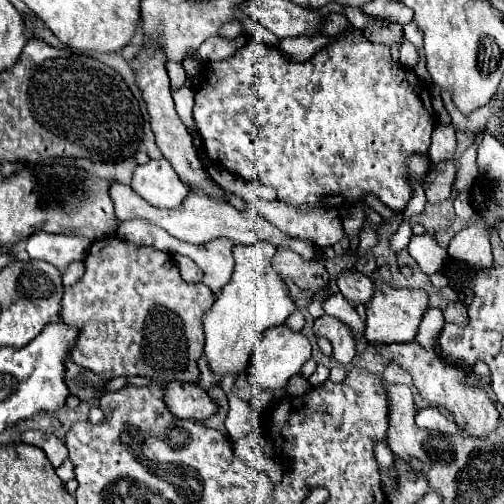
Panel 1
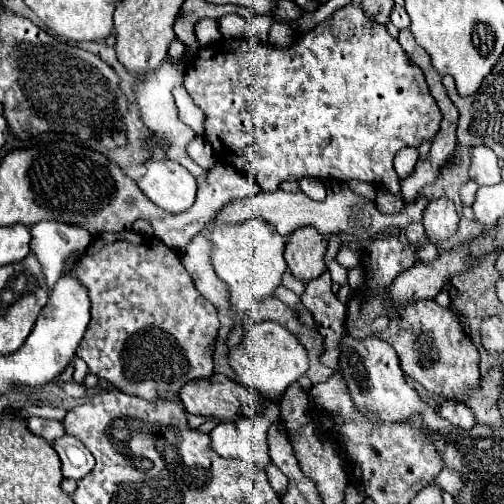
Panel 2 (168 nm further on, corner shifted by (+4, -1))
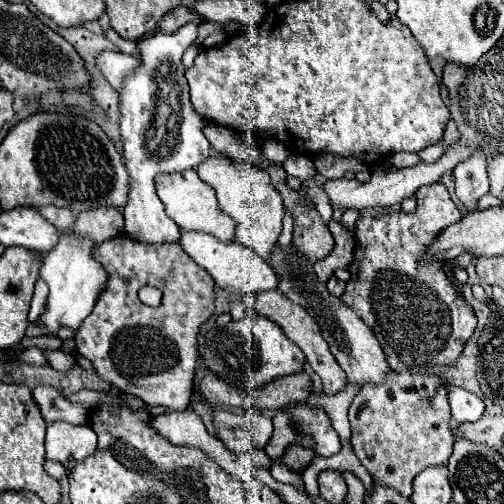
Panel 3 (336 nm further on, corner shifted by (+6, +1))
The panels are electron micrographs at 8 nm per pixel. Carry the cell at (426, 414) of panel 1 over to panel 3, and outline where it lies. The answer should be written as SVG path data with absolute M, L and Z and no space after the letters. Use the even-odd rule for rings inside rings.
M450 386L448 388L448 402L450 402L450 408L452 408L452 418L458 424L476 422L484 414L484 402L476 394L472 394L464 388Z

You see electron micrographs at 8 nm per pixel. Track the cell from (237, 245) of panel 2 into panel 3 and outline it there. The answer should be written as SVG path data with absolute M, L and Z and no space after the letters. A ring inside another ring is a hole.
M222 154L214 158L206 158L196 170L200 180L210 184L212 190L216 192L220 212L228 214L236 222L234 240L242 246L252 248L264 262L270 262L270 256L282 232L282 216L284 216L282 198L276 192L276 188L270 184L270 176L262 170L256 170L254 166L236 168L234 160Z

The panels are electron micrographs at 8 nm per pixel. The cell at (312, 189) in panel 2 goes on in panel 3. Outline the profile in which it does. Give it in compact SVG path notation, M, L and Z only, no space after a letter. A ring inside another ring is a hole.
M290 154L290 156L284 160L282 168L286 170L286 174L296 176L296 178L300 178L302 182L306 182L306 180L312 178L312 176L316 176L316 168L314 168L312 158L300 156L300 154Z

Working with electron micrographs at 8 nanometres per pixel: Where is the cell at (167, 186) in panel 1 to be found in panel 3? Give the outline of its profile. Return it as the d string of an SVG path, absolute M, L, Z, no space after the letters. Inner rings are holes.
M188 168L184 172L172 172L172 174L158 174L154 178L156 192L162 204L166 206L166 214L182 228L182 230L202 230L208 232L224 242L232 240L234 224L226 216L220 216L220 210L216 208L216 196L212 194L212 188L204 184L194 168Z

